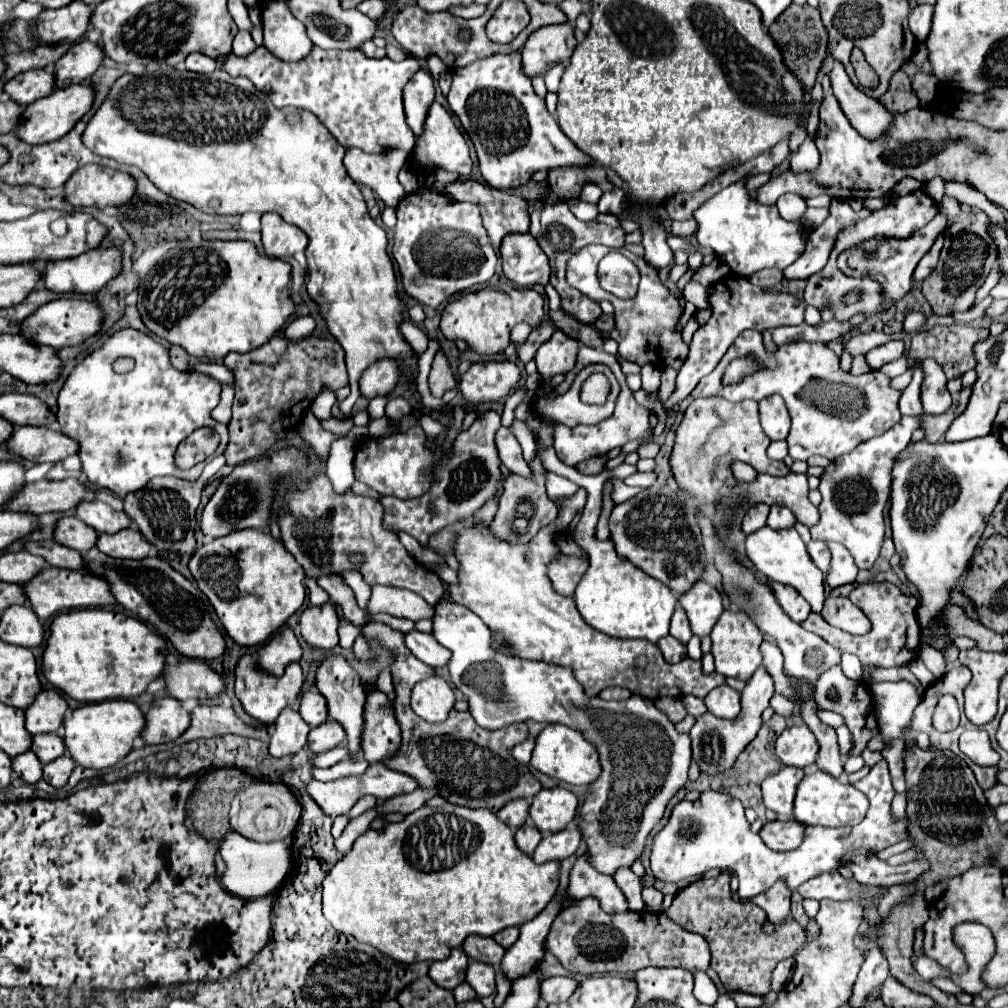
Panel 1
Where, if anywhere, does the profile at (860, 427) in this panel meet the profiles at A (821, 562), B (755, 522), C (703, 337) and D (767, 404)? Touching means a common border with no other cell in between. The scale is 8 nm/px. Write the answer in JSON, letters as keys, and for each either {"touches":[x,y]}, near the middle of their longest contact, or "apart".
{"A":"apart","B":"apart","C":{"touches":[724,354]},"D":{"touches":[786,409]}}

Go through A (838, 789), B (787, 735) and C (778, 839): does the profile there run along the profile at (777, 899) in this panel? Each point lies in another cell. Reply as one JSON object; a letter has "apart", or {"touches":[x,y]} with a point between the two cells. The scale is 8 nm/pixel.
{"A":"apart","B":"apart","C":"apart"}

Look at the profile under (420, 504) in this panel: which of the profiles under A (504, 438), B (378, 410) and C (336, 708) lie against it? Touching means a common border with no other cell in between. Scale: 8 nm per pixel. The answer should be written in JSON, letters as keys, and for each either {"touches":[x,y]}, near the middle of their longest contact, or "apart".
{"A":{"touches":[496,444]},"B":"apart","C":"apart"}

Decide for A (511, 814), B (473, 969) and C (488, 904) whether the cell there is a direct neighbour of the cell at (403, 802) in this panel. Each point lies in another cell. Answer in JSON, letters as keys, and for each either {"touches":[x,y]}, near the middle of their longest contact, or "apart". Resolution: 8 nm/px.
{"A":"apart","B":"apart","C":{"touches":[414,810]}}

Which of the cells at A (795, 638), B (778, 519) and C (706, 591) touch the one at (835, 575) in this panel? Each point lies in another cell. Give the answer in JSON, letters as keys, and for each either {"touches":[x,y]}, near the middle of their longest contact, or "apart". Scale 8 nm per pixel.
{"A":"apart","B":"apart","C":"apart"}

